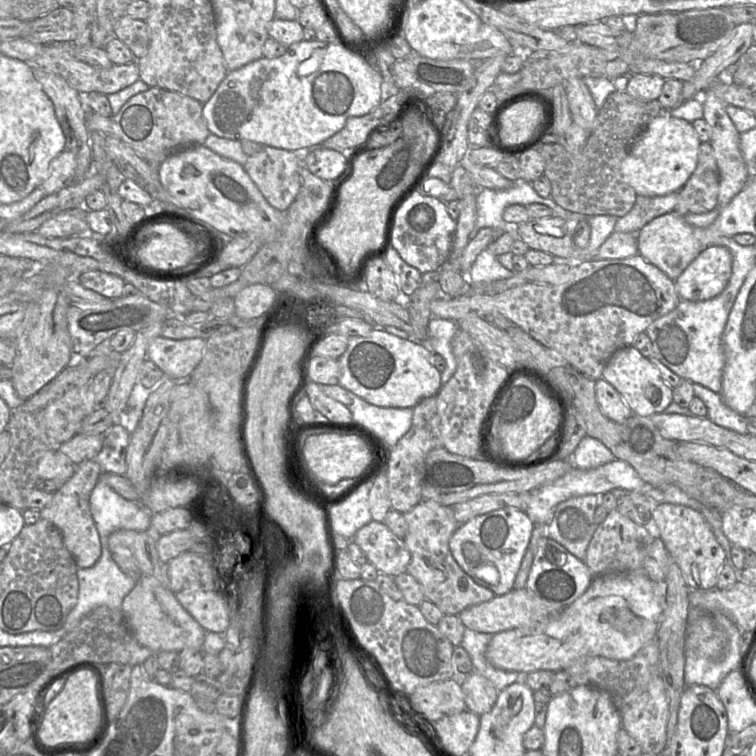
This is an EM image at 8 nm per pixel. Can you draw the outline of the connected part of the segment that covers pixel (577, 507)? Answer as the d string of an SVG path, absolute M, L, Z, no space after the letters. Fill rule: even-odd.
M595 494L572 497L559 503L548 525L548 537L584 562L588 545L598 527L594 522L598 506L599 496Z

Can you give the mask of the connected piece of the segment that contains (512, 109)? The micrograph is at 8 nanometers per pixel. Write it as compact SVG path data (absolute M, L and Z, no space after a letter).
M520 101L506 108L499 124L498 140L504 146L516 146L528 140L543 121L544 112L536 101Z

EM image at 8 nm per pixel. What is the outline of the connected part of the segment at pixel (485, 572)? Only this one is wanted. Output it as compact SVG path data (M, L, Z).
M501 508L460 525L450 538L449 548L459 566L476 583L493 591L495 596L501 596L513 589L534 526L525 511Z

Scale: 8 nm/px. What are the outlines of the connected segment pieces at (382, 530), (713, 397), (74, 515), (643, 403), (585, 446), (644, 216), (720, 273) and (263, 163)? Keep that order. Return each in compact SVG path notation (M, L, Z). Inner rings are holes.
M372 520L358 530L353 540L380 573L396 577L407 572L411 553L404 539L396 536L384 522Z
M692 383L692 387L694 395L705 404L707 417L713 423L740 434L748 434L745 417L729 408L723 402L720 393L715 393L697 383Z
M95 460L76 465L76 470L53 494L49 505L40 511L40 518L52 522L61 532L63 543L74 558L78 568L92 567L101 556L101 543L91 515L89 498L100 480L102 469Z
M635 347L618 349L607 361L602 376L622 396L632 413L641 417L650 417L662 413L673 402L672 387L661 377L659 370L651 364Z
M585 436L566 460L581 470L597 468L615 459L613 453L599 440Z
M678 191L654 197L637 195L632 209L617 219L614 231L637 234L642 227L654 218L673 211L677 199Z
M712 245L703 250L674 280L675 289L682 300L708 300L724 290L731 272L730 250Z
M264 146L243 165L266 201L285 212L300 190L299 153Z

